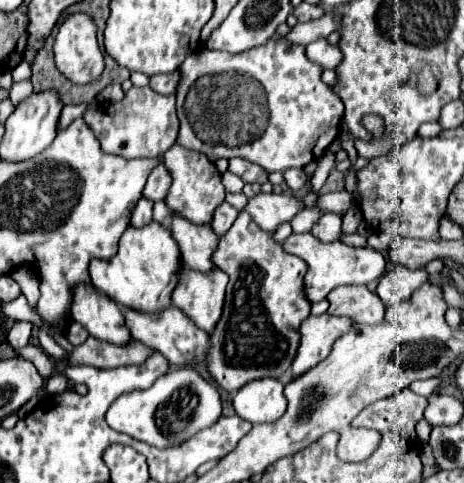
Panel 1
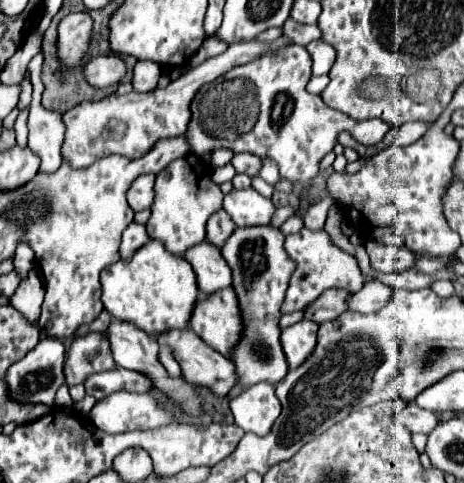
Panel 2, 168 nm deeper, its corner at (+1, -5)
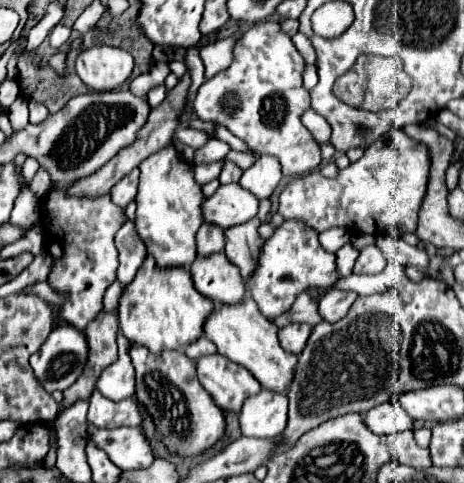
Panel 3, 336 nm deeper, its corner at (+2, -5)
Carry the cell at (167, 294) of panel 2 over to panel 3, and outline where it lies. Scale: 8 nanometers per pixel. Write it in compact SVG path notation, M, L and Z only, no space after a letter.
M146 257L132 283L122 289L118 301L120 331L130 343L144 345L152 353L162 349L184 349L202 335L204 319L214 303L196 291L190 273L184 267L158 267L154 257Z

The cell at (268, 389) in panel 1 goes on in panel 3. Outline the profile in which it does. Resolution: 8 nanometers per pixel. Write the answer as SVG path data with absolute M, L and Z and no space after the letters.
M270 389L248 397L238 413L242 435L258 439L276 439L284 431L288 419L286 395Z

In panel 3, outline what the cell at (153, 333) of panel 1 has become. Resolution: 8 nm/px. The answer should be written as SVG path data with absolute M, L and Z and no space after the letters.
M214 353L196 361L198 381L224 411L238 413L246 397L258 393L262 385L242 365Z

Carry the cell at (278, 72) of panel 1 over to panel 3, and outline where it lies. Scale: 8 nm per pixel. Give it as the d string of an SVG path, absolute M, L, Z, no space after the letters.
M264 21L254 25L248 33L244 33L236 45L234 61L228 69L220 71L216 77L202 83L194 99L194 111L202 121L210 121L214 125L226 127L230 133L248 143L248 147L260 155L272 155L282 165L284 177L296 177L310 173L322 163L320 145L314 141L312 133L302 123L302 113L306 113L310 105L310 93L302 85L304 73L304 57L294 47L292 39L280 31L278 21Z

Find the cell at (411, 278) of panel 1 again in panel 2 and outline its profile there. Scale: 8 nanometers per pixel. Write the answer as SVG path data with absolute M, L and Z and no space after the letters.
M367 281L359 293L351 293L347 297L347 307L357 313L373 313L387 305L391 291L393 289L381 281Z

